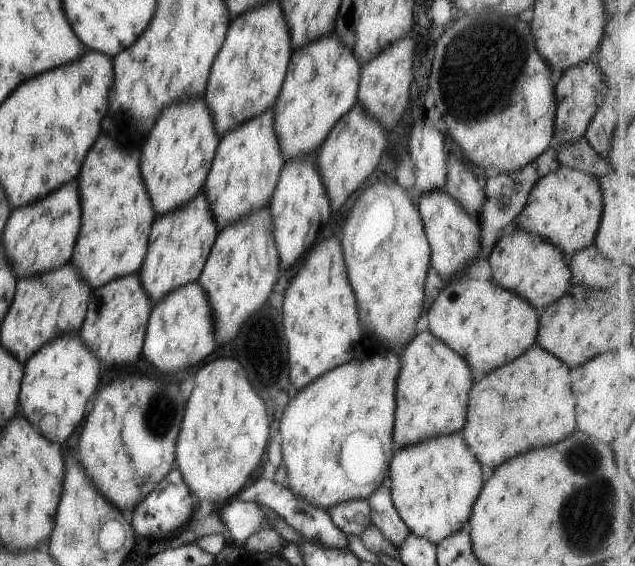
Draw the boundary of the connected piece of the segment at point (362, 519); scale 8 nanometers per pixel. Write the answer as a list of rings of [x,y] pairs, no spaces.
[[[351,499],[330,507],[327,512],[330,514],[333,524],[344,535],[358,535],[371,522],[370,506],[366,499]]]

